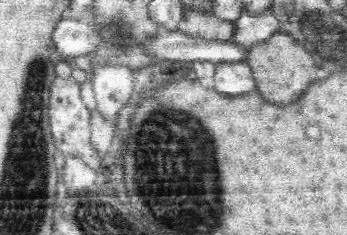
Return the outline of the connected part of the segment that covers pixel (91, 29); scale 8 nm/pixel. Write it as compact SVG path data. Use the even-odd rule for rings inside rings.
M67 17L56 23L52 35L59 55L64 57L90 57L102 44L100 33L96 33L96 25Z

